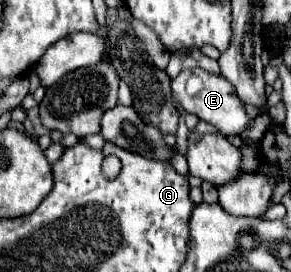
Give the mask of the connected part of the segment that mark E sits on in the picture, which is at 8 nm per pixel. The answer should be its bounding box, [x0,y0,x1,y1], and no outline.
[173,68,249,134]

